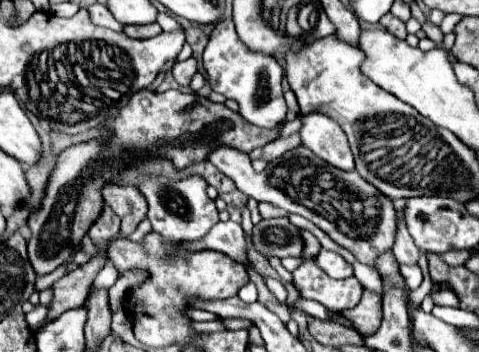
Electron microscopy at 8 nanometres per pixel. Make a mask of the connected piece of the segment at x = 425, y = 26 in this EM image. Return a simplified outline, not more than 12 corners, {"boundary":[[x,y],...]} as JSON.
{"boundary":[[426,21],[421,29],[428,38],[441,44],[444,35],[438,26]]}

